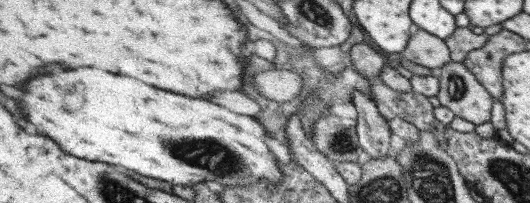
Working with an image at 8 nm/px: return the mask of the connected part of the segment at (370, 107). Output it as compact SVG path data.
M354 89L351 103L357 111L357 118L351 126L362 151L366 151L372 158L383 158L390 154L395 142L387 120L378 112L375 101L370 101L366 95Z

